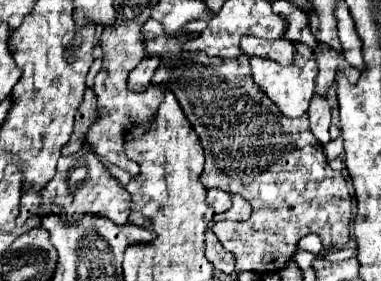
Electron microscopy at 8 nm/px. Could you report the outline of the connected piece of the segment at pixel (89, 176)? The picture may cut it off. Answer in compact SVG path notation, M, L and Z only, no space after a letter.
M80 148L78 152L70 156L62 156L58 160L56 176L40 190L36 188L26 188L22 192L20 200L20 214L18 214L18 224L22 226L28 216L38 214L62 214L62 216L74 216L74 214L98 214L114 220L116 224L126 224L128 214L130 214L130 194L126 186L122 186L108 170L106 166L96 158L94 152Z

